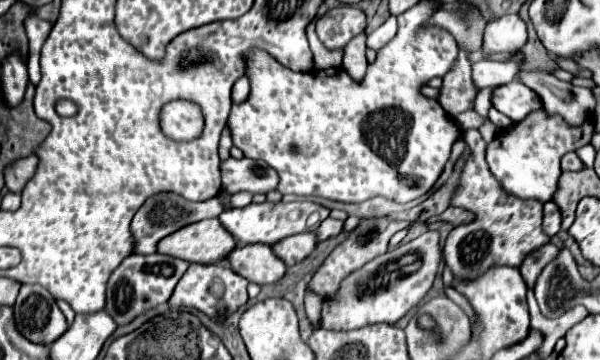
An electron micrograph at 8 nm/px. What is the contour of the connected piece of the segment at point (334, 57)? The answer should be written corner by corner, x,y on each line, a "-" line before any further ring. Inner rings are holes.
314,23
308,25
306,33
308,33
310,49
312,49
312,53
314,53
312,71
322,71
322,69
330,69
330,67
340,67
340,65
342,65
342,55
344,55
344,51
330,51
330,49
326,49
326,47
320,43
320,39
318,39
318,35
316,35
316,31
314,31

